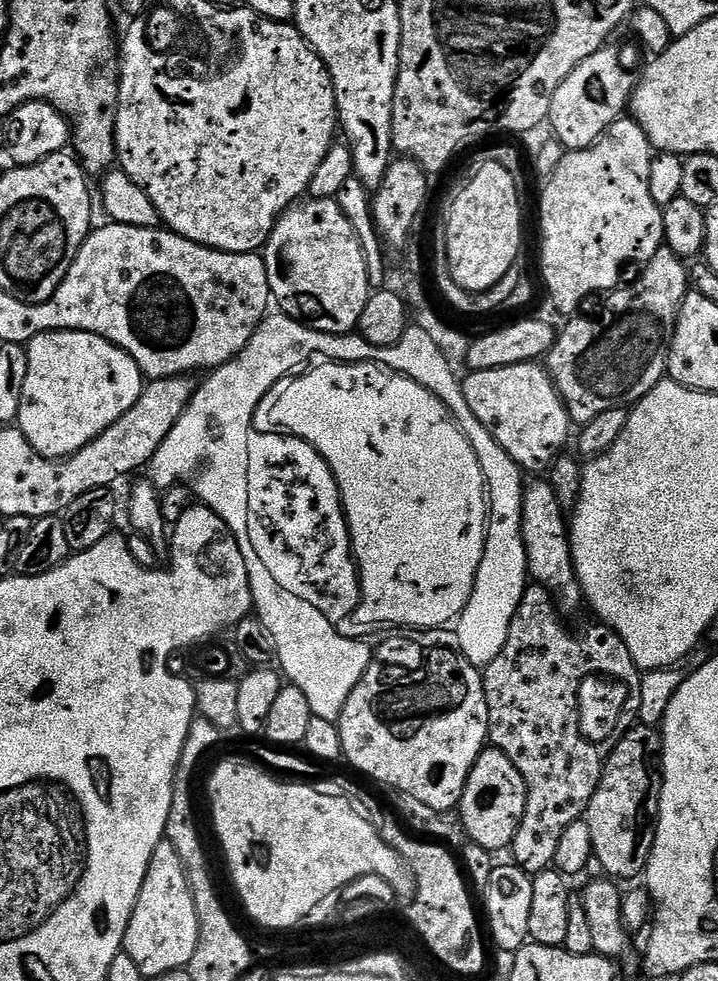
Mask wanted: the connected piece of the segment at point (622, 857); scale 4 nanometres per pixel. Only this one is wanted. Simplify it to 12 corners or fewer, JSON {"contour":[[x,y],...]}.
{"contour":[[624,734],[588,799],[594,864],[636,864],[648,800],[648,752]]}

